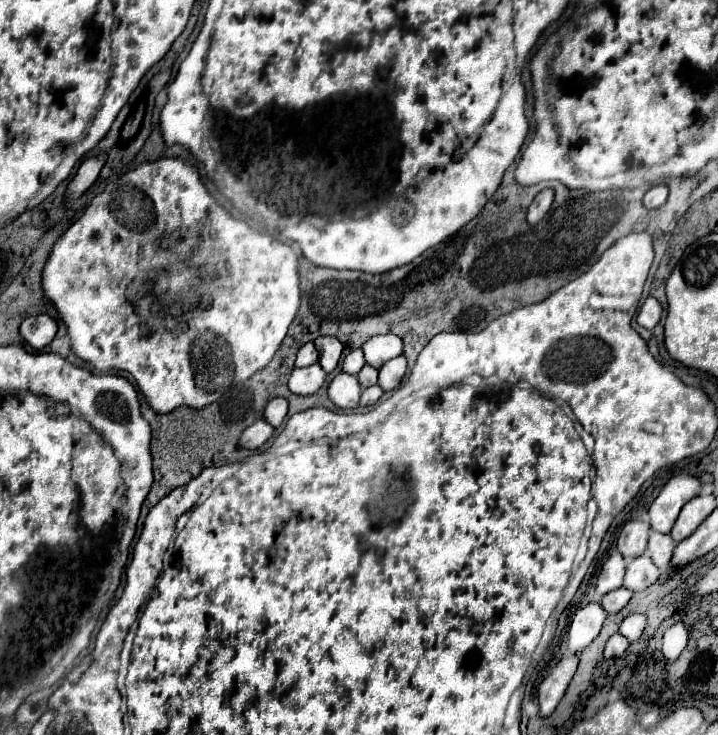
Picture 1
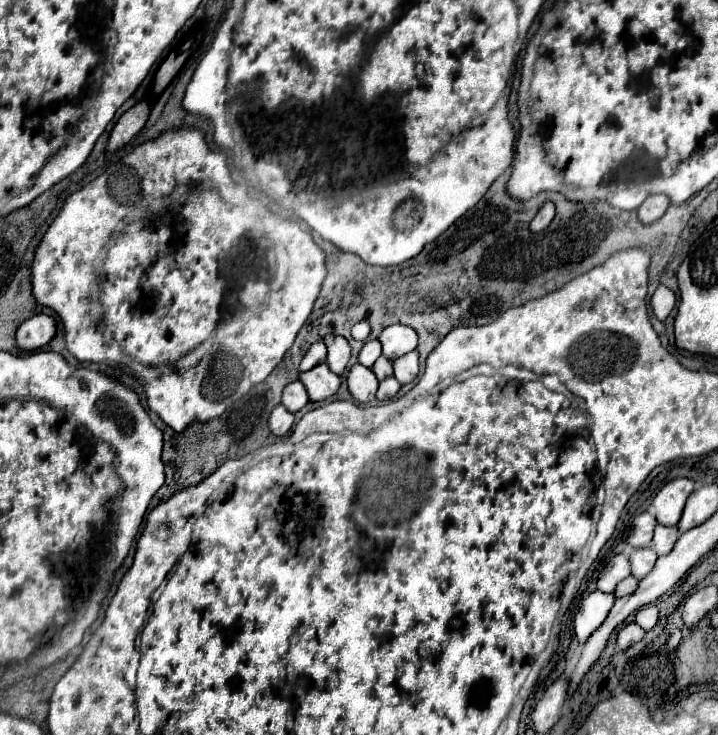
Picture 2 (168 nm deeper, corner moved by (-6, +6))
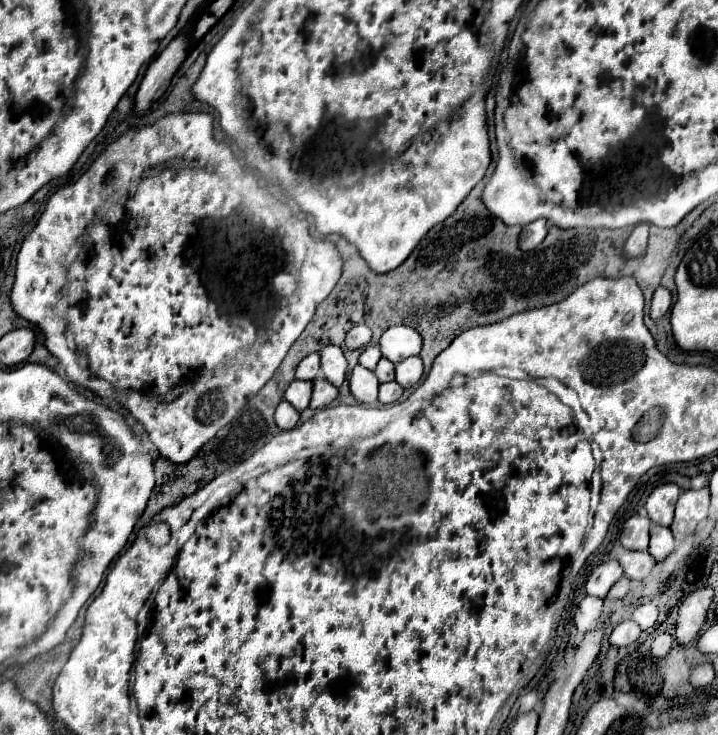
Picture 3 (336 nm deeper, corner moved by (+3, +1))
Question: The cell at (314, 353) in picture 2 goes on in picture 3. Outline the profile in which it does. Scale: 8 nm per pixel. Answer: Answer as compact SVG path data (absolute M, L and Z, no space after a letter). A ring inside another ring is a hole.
M313 352L309 356L305 356L299 366L297 366L297 374L295 378L297 380L311 380L311 378L317 378L321 372L319 372L319 354Z

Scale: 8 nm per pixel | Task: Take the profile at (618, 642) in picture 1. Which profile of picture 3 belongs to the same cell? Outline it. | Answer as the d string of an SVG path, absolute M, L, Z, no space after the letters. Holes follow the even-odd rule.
M625 620L619 626L615 626L615 630L611 632L609 642L617 648L625 648L625 646L633 644L639 638L639 634L641 634L641 628L633 620Z

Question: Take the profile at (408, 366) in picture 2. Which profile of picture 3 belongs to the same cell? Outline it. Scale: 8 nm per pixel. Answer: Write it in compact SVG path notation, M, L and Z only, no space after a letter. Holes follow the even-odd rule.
M413 356L395 364L395 382L403 388L413 386L421 378L421 374L423 374L423 362L419 356Z

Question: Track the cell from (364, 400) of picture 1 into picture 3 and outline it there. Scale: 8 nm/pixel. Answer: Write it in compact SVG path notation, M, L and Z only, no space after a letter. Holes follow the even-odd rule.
M397 382L379 384L379 402L381 404L393 404L399 400L401 394L403 394L403 388Z

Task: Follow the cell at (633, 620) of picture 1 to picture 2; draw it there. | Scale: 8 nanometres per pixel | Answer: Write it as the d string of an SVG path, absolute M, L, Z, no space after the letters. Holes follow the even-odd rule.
M648 605L648 607L642 607L638 613L636 613L636 623L642 625L642 629L650 631L658 621L658 609L654 605Z

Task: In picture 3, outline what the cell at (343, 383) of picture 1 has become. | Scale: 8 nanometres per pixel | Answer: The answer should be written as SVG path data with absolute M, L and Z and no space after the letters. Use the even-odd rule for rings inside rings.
M355 366L351 376L349 376L349 390L355 396L355 400L363 402L363 404L373 404L377 402L377 378L371 370L363 368L363 366Z

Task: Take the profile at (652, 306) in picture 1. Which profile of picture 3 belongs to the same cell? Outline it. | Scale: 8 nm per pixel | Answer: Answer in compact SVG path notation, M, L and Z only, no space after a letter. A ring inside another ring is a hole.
M657 288L651 300L651 318L659 320L671 306L671 294L665 288Z

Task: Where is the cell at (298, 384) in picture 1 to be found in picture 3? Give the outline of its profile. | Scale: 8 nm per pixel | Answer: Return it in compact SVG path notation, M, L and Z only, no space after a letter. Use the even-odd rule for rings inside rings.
M315 378L313 380L313 396L311 396L311 408L319 410L323 406L327 406L329 402L333 402L337 396L337 386L333 386L331 382L327 382L325 378Z

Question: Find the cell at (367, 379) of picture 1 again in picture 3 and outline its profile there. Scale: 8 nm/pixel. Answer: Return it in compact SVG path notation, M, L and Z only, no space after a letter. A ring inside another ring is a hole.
M381 358L375 368L375 376L379 382L391 382L391 380L395 380L395 366L389 360Z

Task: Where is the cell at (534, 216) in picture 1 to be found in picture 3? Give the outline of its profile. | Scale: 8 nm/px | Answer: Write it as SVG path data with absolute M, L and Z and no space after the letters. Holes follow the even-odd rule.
M539 218L539 220L523 226L521 236L519 236L519 246L521 246L521 250L533 250L535 246L539 246L543 242L545 236L547 236L547 220Z

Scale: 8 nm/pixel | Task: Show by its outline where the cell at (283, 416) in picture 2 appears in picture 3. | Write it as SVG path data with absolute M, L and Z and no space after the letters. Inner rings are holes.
M283 400L275 410L275 424L279 424L281 430L291 430L295 428L297 420L299 420L299 412L289 402Z

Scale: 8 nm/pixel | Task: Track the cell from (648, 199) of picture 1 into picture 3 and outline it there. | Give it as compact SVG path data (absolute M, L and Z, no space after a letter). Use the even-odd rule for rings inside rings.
M645 222L637 224L631 232L631 236L627 238L625 242L625 256L631 258L631 256L641 256L645 252L645 246L647 246L647 234L649 234L649 226Z

